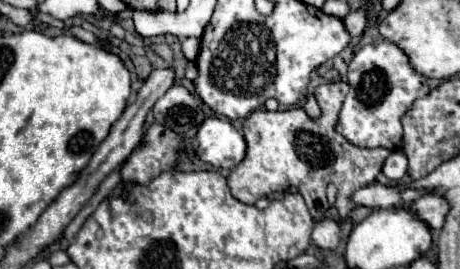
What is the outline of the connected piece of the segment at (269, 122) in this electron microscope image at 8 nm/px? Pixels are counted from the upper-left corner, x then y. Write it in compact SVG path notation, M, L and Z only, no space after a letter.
M343 81L325 83L315 89L321 115L311 119L305 109L295 107L287 111L253 111L243 123L243 137L247 141L245 159L229 173L227 185L231 195L243 203L253 205L259 197L277 193L287 187L297 187L315 221L325 217L327 197L325 189L329 183L337 185L337 211L345 217L355 203L349 199L351 193L363 185L375 181L391 149L363 149L349 143L335 127L339 111L343 107L349 85Z

